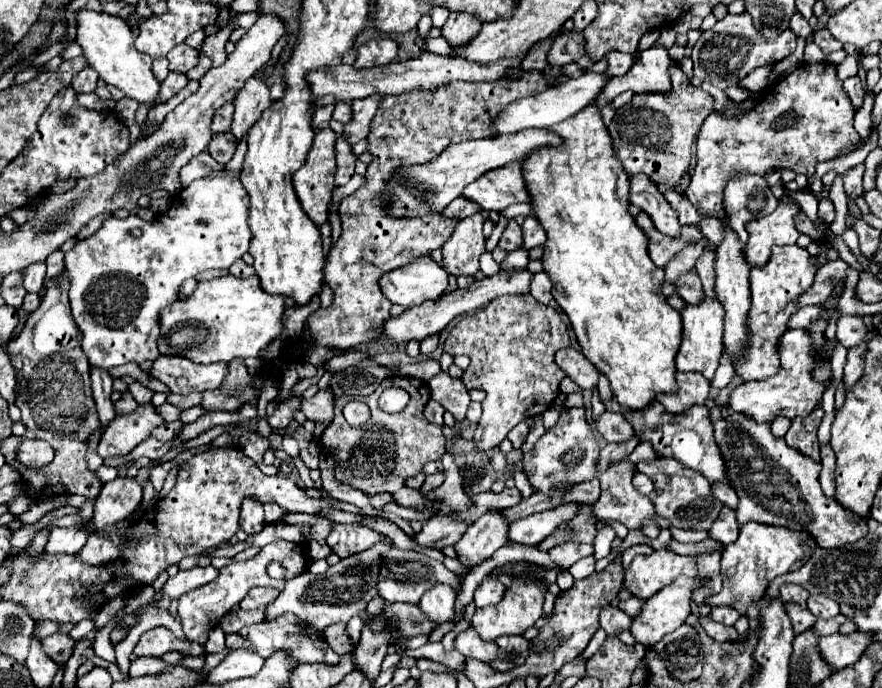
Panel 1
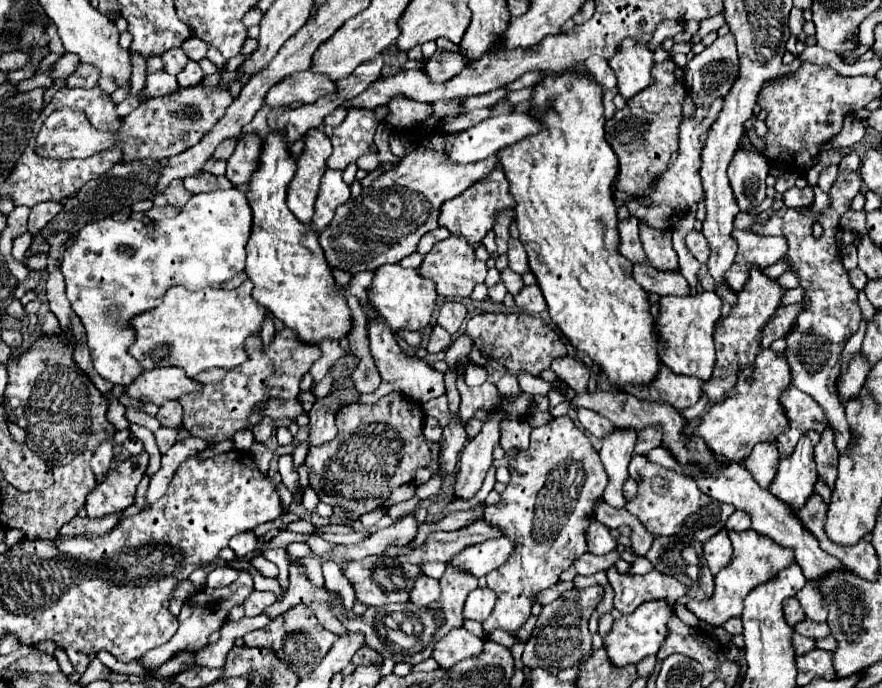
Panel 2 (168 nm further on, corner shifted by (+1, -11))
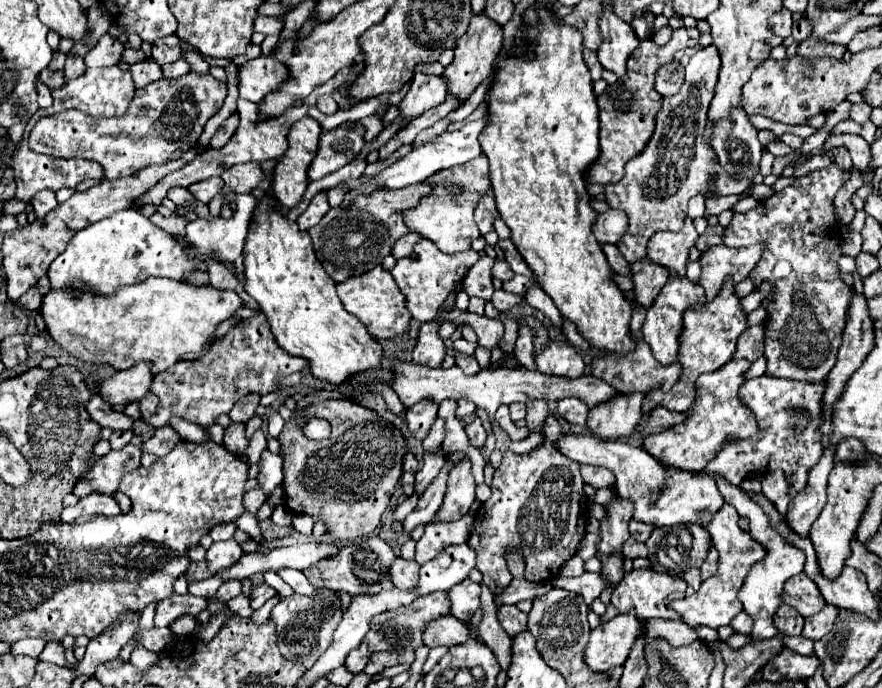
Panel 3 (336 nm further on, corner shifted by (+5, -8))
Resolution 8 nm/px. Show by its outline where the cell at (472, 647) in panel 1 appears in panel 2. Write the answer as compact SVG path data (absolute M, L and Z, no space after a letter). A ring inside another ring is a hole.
M456 628L436 644L432 658L442 668L452 668L464 658L474 658L476 654L482 654L482 646L484 642L480 642L478 636L470 634L466 628Z

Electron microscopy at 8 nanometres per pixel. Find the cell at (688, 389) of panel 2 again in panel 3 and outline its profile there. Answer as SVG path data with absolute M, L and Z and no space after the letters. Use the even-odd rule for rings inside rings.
M632 337L636 341L636 349L628 355L616 355L616 353L596 353L592 357L592 375L596 375L598 379L604 379L608 385L616 387L616 391L620 393L632 393L632 391L642 391L648 393L650 389L662 385L662 389L670 389L678 377L680 377L680 365L672 363L672 365L662 365L654 359L650 347L644 343L644 339L640 337Z

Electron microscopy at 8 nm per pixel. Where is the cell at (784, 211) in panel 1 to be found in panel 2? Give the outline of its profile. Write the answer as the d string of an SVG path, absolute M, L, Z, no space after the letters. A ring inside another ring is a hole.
M734 230L732 236L738 242L738 254L734 258L732 268L728 270L728 286L732 290L742 290L744 282L748 282L748 274L752 266L766 268L784 258L788 250L788 242L782 236L762 236L752 234L752 230Z

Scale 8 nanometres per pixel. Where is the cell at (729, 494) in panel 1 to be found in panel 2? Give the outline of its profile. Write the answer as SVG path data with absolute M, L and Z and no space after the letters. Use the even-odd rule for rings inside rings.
M736 510L732 514L732 518L728 518L728 526L726 528L728 530L746 530L746 528L750 528L750 516L746 512Z

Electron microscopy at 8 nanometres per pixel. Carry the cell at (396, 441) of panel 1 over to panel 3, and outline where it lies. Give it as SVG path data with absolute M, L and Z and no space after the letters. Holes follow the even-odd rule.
M348 399L312 403L306 407L302 421L306 423L310 417L330 421L332 433L328 439L312 441L304 437L298 425L298 411L294 411L278 435L280 457L284 459L284 507L294 515L306 513L314 521L322 521L336 541L362 539L376 531L388 507L394 485L402 473L406 439L400 429L376 411Z

